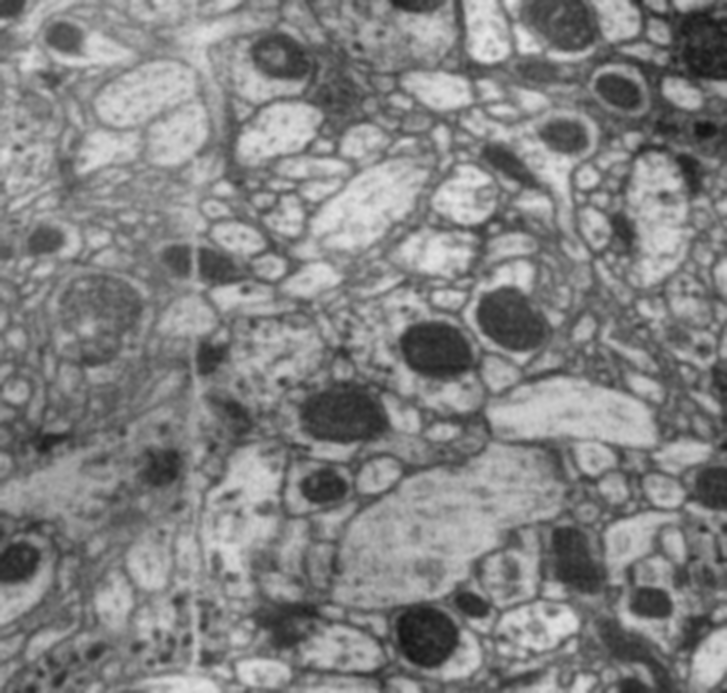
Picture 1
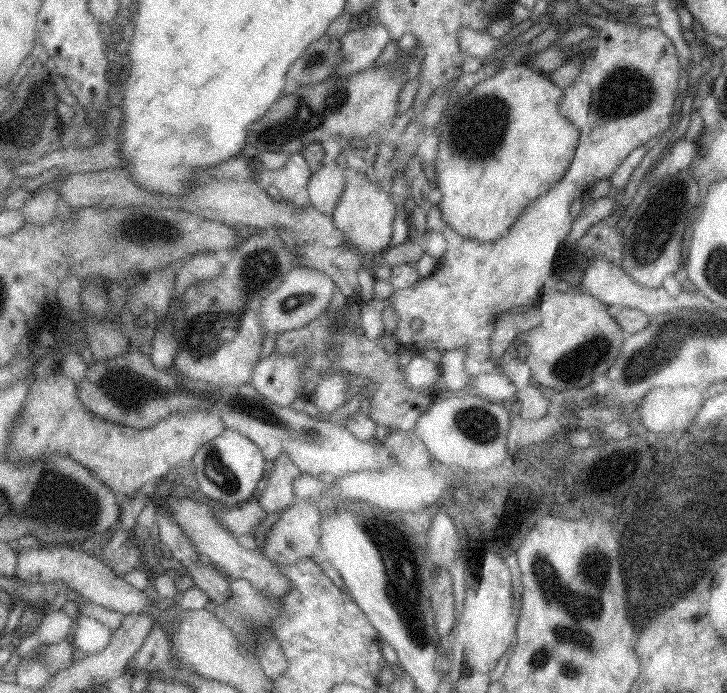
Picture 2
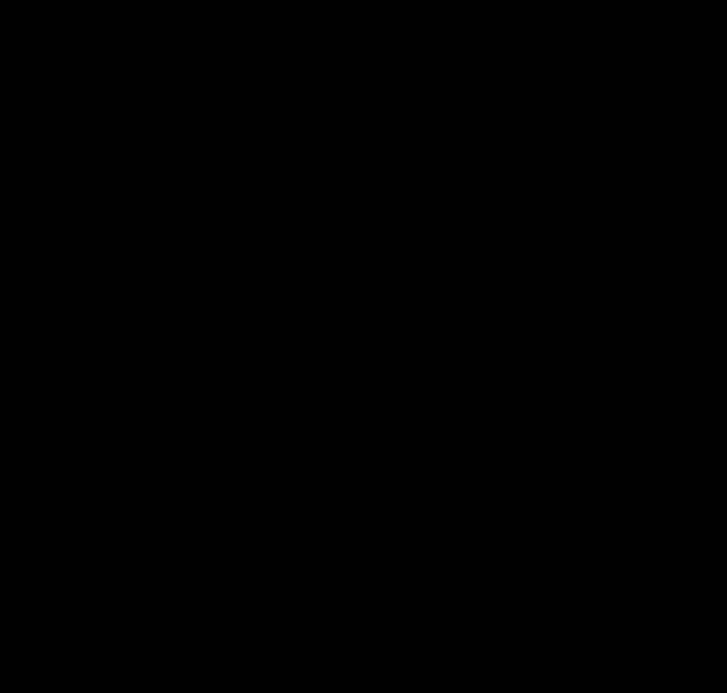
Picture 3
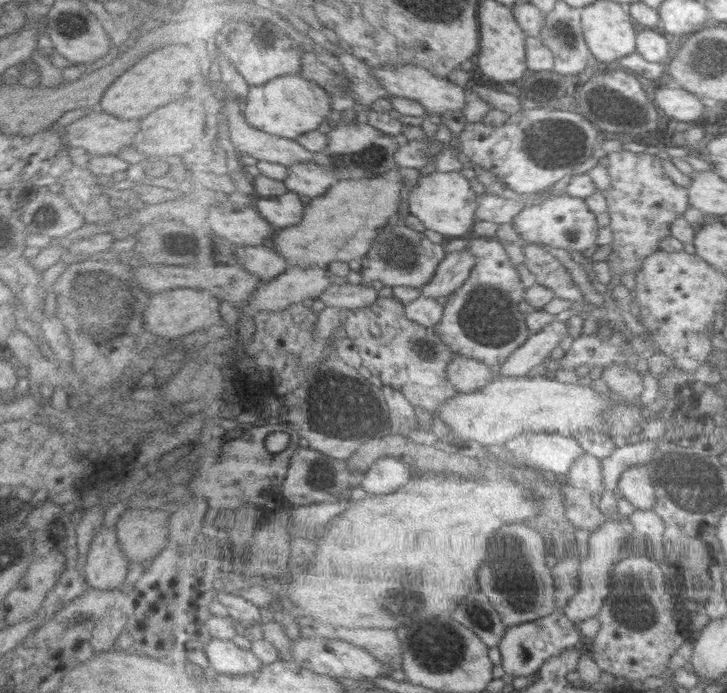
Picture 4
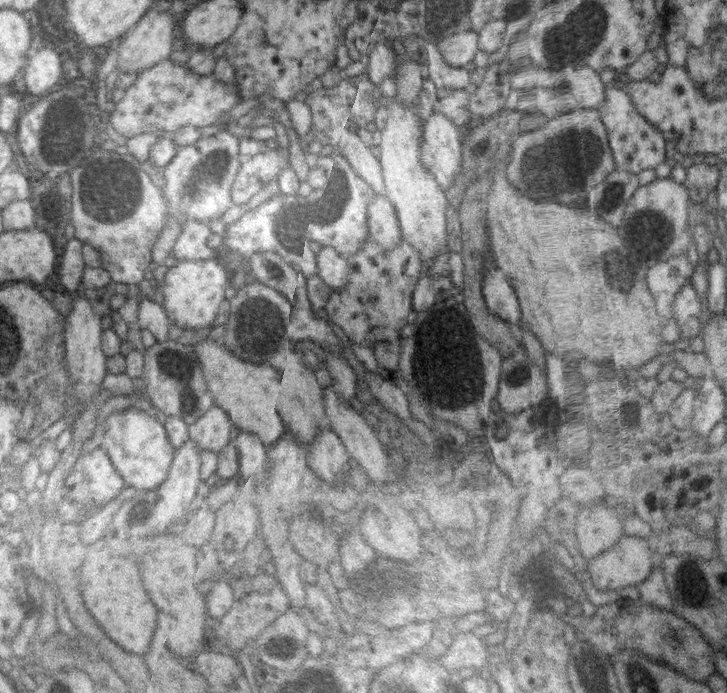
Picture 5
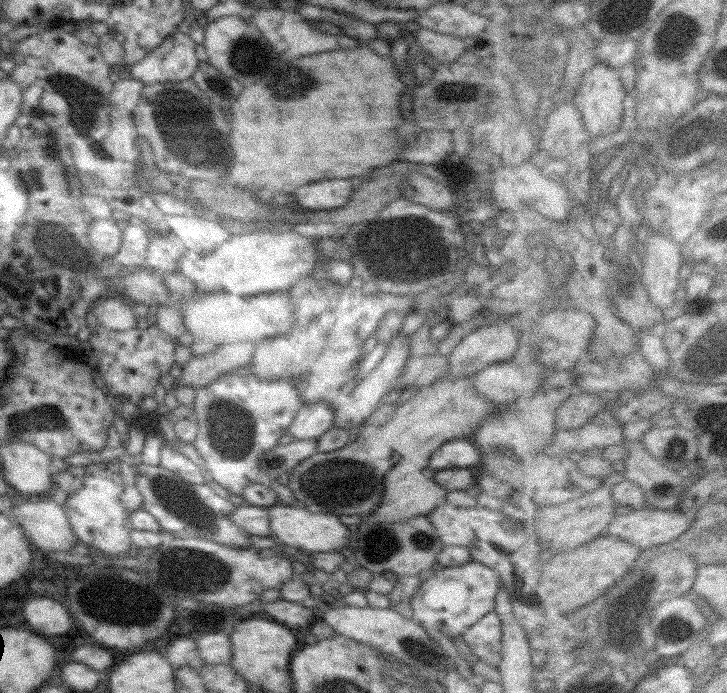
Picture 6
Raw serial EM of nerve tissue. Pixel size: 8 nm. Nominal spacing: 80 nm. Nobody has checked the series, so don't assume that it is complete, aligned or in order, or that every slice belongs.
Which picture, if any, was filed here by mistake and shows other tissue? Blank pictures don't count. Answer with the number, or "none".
2

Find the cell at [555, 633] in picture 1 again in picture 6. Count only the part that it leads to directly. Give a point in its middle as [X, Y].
[175, 58]

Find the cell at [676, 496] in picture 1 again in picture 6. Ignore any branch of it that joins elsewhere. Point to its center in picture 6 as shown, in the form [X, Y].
[104, 234]

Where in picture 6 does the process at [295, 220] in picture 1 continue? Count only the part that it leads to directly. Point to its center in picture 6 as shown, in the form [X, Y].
[457, 453]

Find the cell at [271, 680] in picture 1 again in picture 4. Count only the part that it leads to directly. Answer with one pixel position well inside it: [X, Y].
[224, 657]

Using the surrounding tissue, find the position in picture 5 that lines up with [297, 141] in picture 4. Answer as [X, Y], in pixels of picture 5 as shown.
[177, 438]

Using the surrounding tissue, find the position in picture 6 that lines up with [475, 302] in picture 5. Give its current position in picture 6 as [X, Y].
[338, 216]

